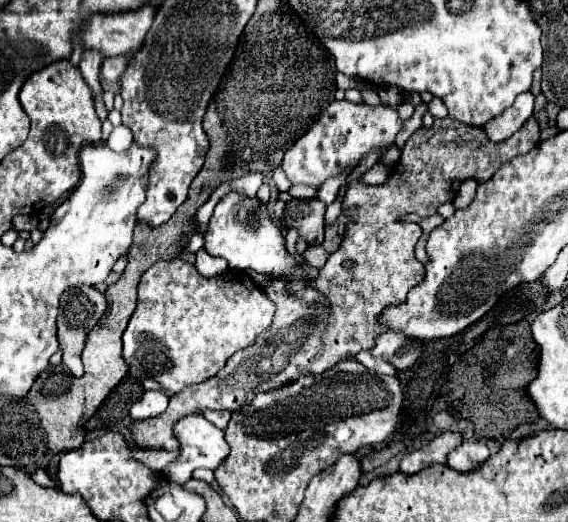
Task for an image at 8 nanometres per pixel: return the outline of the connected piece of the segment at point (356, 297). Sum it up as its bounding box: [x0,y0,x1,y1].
[131,117,539,451]

